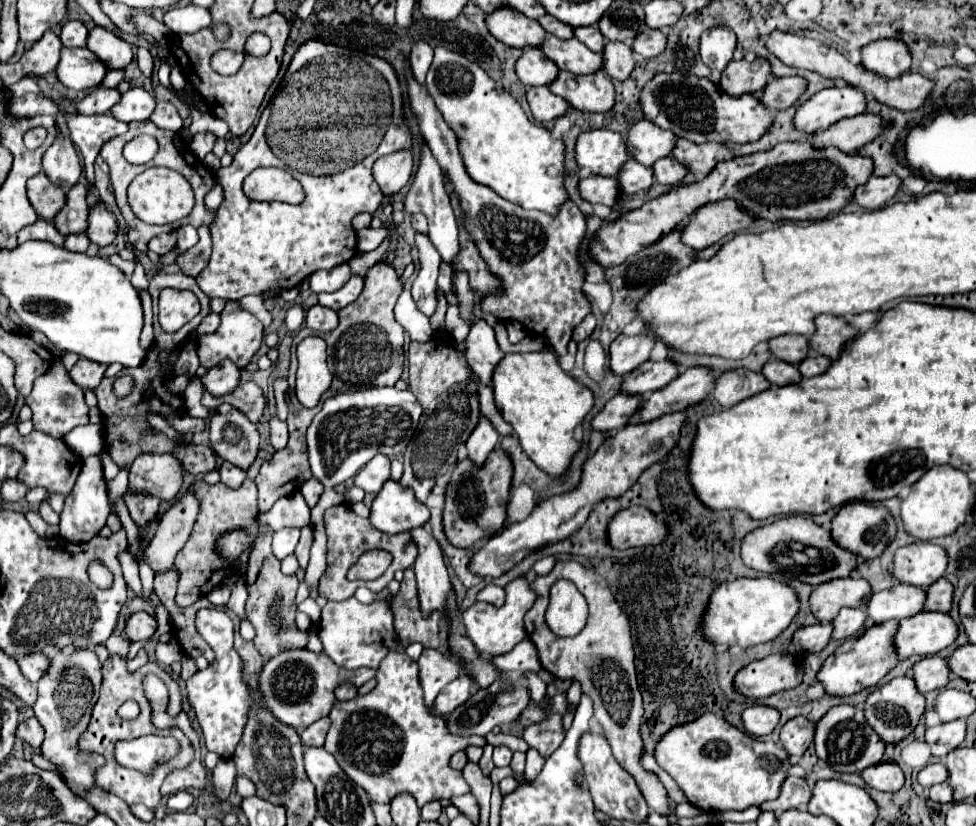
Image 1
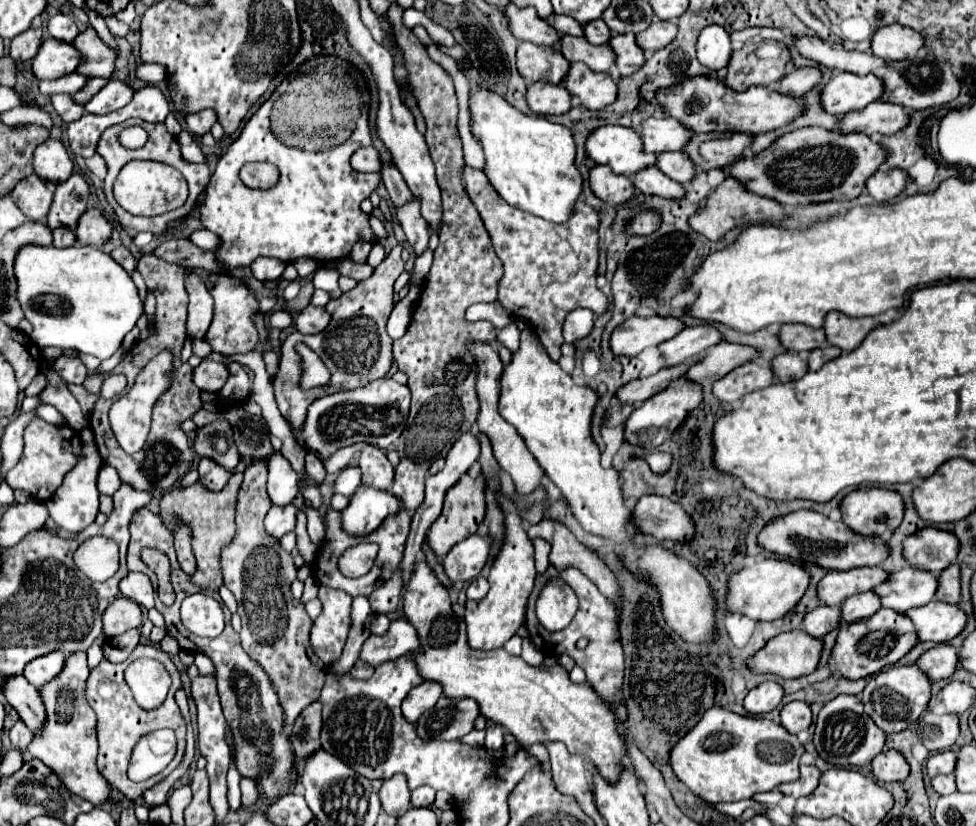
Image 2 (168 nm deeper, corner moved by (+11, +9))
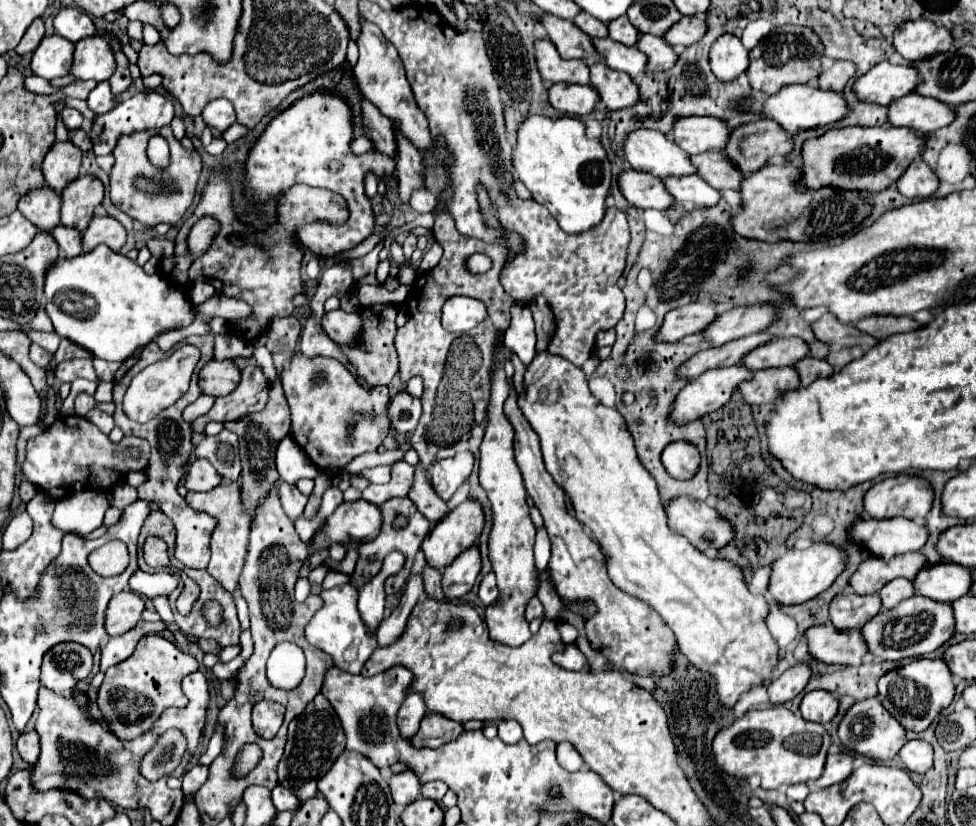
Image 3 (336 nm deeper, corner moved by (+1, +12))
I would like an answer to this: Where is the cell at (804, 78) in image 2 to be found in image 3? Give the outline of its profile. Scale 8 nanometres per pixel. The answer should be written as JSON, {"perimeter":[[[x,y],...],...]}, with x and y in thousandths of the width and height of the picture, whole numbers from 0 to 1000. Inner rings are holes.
{"perimeter":[[[856,75],[851,82],[843,85],[839,92],[839,107],[843,109],[853,109],[853,111],[864,111],[866,102],[876,92],[876,77],[874,75]]]}

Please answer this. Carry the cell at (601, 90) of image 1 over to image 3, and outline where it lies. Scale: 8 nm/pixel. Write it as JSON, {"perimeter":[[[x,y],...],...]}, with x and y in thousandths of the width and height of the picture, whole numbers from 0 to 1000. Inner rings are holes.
{"perimeter":[[[606,77],[606,102],[612,107],[624,133],[647,131],[655,123],[655,107],[647,92],[630,87],[620,77]]]}

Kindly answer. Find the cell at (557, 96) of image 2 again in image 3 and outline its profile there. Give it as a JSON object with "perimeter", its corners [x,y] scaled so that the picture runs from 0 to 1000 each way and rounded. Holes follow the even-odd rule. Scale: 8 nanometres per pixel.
{"perimeter":[[[569,102],[563,107],[563,123],[569,133],[577,138],[599,140],[610,133],[614,123],[614,111],[608,104],[593,104],[593,102]]]}

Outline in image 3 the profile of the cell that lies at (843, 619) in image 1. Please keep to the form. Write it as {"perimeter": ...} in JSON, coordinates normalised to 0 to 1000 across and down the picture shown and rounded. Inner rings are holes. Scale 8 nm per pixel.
{"perimeter":[[[917,700],[917,702],[913,702],[911,707],[907,707],[901,714],[901,722],[903,722],[903,729],[905,729],[905,738],[913,738],[923,726],[933,724],[935,719],[938,719],[938,712],[935,712],[933,702],[929,702],[929,700]]]}

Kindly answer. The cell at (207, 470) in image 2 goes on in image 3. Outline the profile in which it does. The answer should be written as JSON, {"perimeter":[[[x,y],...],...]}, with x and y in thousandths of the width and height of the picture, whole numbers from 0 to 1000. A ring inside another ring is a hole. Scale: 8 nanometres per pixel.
{"perimeter":[[[200,557],[192,571],[190,591],[198,596],[212,596],[218,593],[226,584],[226,576],[216,564],[214,557]]]}

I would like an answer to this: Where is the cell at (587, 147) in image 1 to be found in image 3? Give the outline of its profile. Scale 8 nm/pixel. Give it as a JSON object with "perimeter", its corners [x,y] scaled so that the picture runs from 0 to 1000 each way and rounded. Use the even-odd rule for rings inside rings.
{"perimeter":[[[651,157],[640,172],[640,191],[649,206],[675,215],[712,211],[708,189],[673,157]]]}

